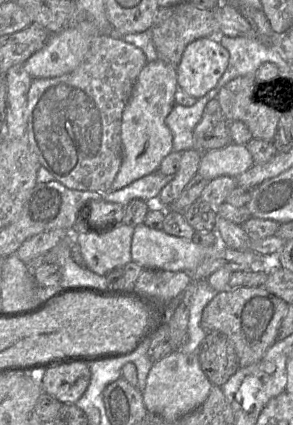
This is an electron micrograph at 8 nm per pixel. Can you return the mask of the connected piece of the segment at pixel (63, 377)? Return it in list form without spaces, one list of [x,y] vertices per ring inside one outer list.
[[[81,362],[53,367],[40,374],[43,393],[62,404],[75,404],[85,393],[90,379],[89,364]]]

